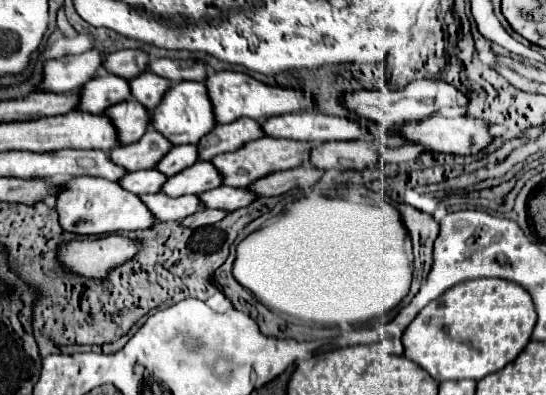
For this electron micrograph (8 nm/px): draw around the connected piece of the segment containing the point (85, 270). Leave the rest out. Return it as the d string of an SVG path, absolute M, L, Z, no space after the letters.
M107 236L101 240L81 240L61 246L59 260L73 272L87 278L105 278L115 266L133 258L137 242L121 236Z

